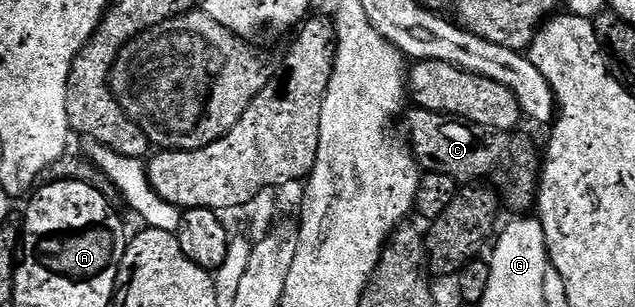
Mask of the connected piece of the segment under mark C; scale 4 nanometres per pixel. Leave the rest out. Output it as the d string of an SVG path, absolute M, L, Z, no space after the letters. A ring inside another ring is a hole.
M423 107L410 108L408 144L417 164L431 173L451 175L459 183L473 183L493 173L501 184L503 201L513 209L529 211L534 208L539 184L539 153L529 141L512 141L509 133L499 133L474 125L444 113L427 111ZM505 192L505 197L504 193Z

